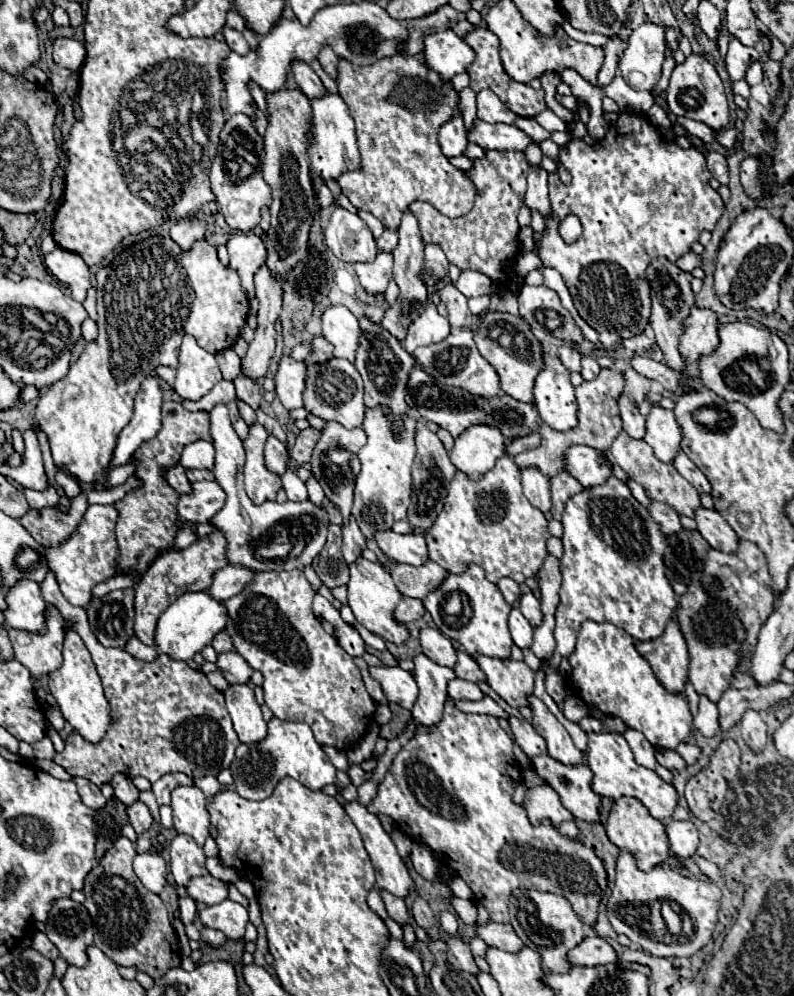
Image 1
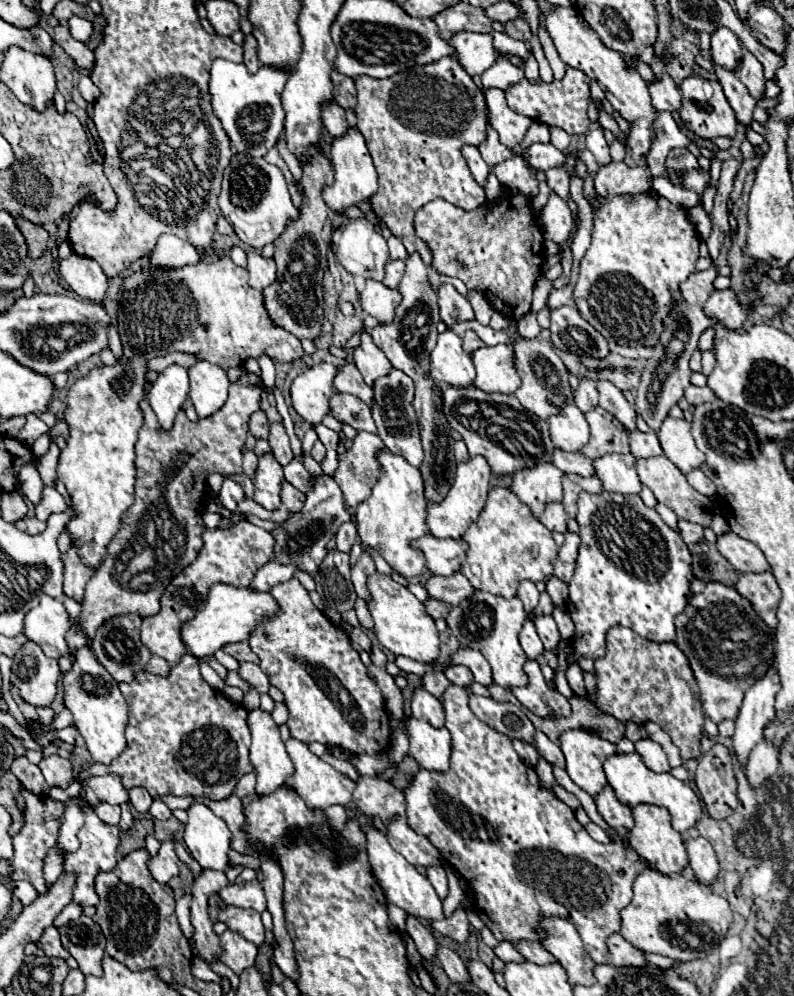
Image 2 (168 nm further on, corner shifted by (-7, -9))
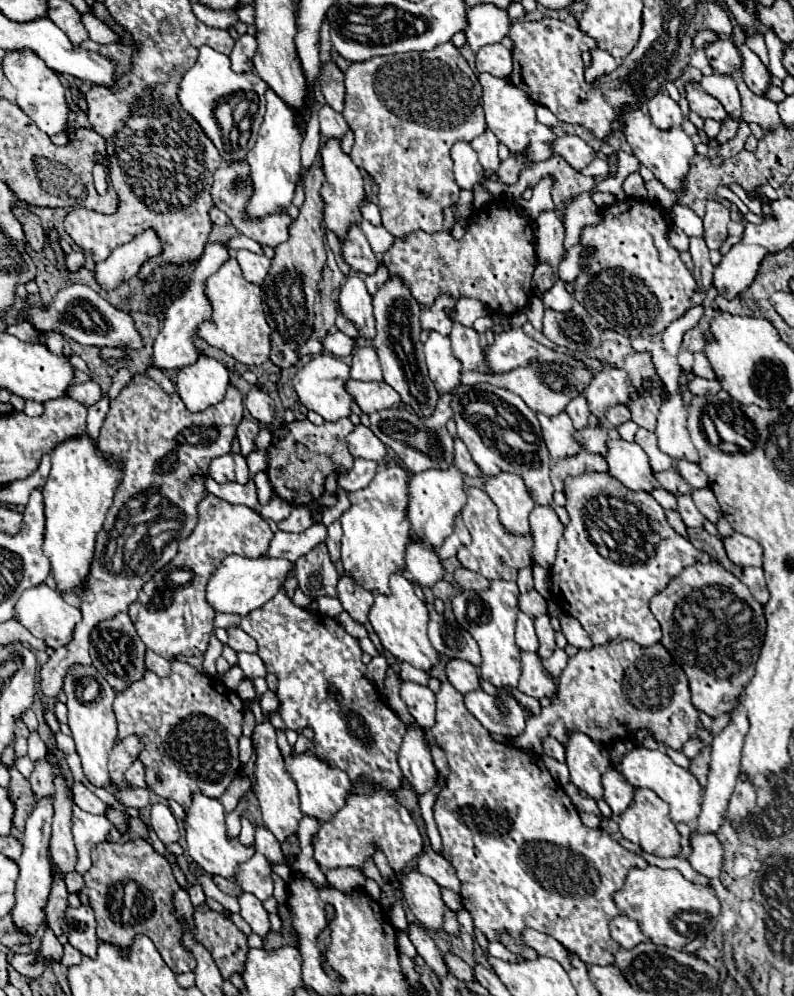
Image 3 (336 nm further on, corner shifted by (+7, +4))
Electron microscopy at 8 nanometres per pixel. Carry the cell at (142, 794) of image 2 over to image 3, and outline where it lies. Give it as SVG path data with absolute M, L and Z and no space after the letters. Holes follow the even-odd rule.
M136 761L128 771L126 771L126 781L134 787L146 787L146 779L144 779L144 765L142 761Z

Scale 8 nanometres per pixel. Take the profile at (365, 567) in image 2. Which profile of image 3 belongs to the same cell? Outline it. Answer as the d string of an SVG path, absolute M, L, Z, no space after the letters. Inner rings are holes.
M348 575L338 581L338 599L354 621L362 625L368 621L368 611L374 605L374 595L362 591L362 587L358 587L358 583L354 583L354 579L350 579Z

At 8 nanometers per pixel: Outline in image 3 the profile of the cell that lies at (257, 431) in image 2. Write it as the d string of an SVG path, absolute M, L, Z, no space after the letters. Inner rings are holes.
M244 419L238 427L238 441L240 441L240 453L244 457L248 457L254 451L254 443L256 443L256 435L258 435L258 425Z

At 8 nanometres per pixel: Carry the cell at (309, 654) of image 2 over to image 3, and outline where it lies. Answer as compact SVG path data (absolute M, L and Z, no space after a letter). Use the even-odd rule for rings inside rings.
M284 589L278 591L278 595L274 595L268 603L242 617L240 627L256 639L258 657L264 661L268 673L274 673L278 677L280 685L276 693L280 697L280 717L284 719L286 727L294 731L312 727L316 757L330 767L346 771L356 793L370 793L370 787L362 783L364 777L376 789L386 789L390 795L394 795L404 781L404 775L398 767L398 751L406 733L406 723L400 721L394 709L384 701L382 693L368 681L366 665L360 659L358 641L350 637L334 619L318 615L316 621L312 613L296 607L284 593Z

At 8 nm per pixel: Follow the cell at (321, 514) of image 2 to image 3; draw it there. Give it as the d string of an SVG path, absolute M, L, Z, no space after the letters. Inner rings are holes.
M356 459L356 461L354 461L354 467L350 469L350 473L344 475L344 477L340 477L338 487L340 487L340 489L346 489L346 491L358 491L358 489L364 489L364 487L374 479L376 467L378 467L376 461Z

